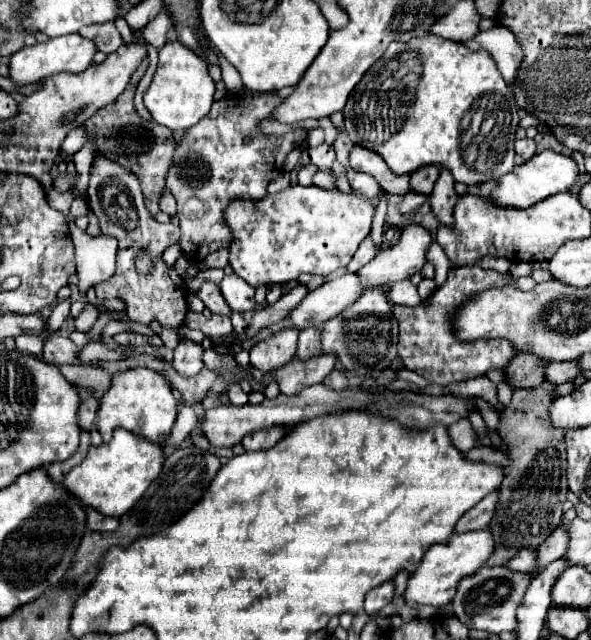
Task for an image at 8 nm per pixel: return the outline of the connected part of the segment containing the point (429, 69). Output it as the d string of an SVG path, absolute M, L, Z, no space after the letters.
M437 35L413 37L409 43L391 43L383 57L357 83L343 109L345 131L355 145L363 145L383 155L393 173L413 173L415 169L437 163L447 167L455 181L465 185L499 179L513 169L513 141L519 125L519 107L513 91L501 77L487 51L471 51L463 43Z

